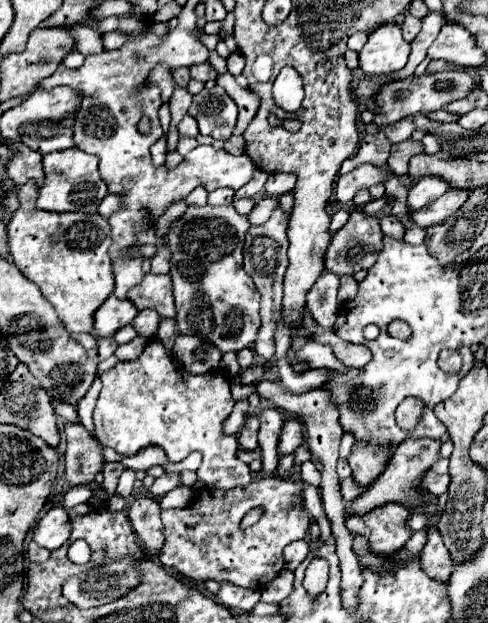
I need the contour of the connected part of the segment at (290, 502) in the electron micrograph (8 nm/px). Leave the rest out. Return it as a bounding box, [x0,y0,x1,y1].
[159,476,309,588]

